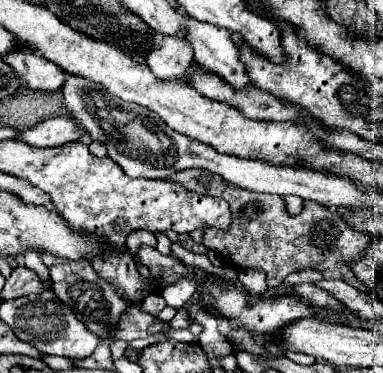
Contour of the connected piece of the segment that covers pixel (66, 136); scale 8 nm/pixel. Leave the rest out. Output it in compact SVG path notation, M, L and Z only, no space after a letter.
M50 118L36 124L30 130L24 130L18 138L40 148L52 148L68 142L78 142L86 132L76 124L74 118Z

